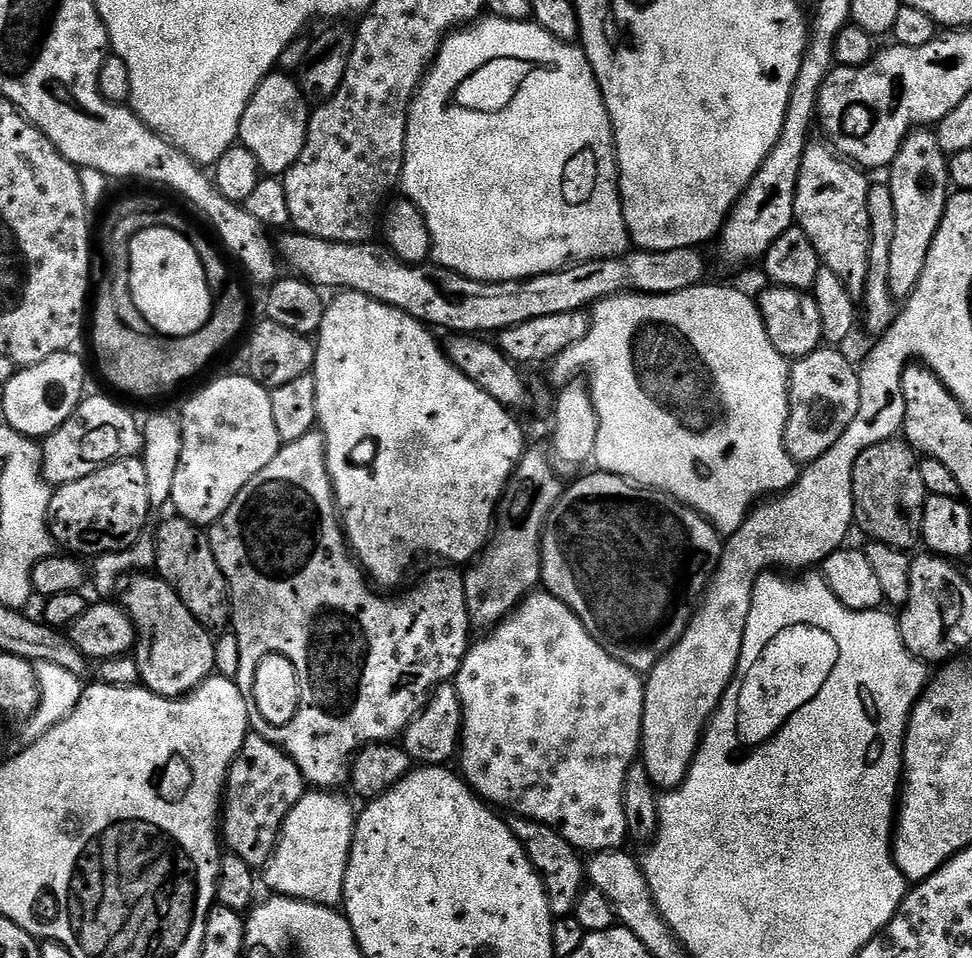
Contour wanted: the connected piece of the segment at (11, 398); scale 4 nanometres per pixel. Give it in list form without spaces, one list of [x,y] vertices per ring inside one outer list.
[[[75,351],[59,352],[50,358],[46,358],[37,364],[29,364],[21,367],[10,378],[10,382],[2,389],[4,396],[4,416],[3,423],[9,424],[14,430],[18,430],[24,436],[33,438],[43,438],[49,436],[62,422],[66,422],[74,414],[74,410],[80,405],[80,401],[85,399],[84,392],[84,364],[75,356]]]

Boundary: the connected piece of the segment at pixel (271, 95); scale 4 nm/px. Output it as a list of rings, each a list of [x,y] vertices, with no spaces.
[[[279,70],[269,71],[252,91],[250,102],[244,107],[242,122],[238,125],[238,140],[246,150],[250,150],[250,154],[254,154],[254,158],[258,158],[264,176],[283,177],[290,166],[298,162],[298,154],[302,154],[302,146],[306,146],[309,115],[309,102],[291,75]]]

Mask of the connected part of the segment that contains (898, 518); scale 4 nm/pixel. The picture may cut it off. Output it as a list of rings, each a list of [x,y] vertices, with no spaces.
[[[893,438],[886,442],[878,442],[870,446],[870,450],[862,450],[858,454],[858,462],[854,462],[854,524],[869,537],[869,541],[886,546],[894,546],[901,550],[911,549],[911,544],[921,539],[922,510],[928,497],[926,486],[922,482],[920,460],[916,449],[908,445],[903,438]]]

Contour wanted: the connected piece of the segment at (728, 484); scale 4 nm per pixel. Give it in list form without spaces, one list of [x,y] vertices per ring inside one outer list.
[[[705,282],[695,288],[678,290],[665,296],[646,296],[639,292],[626,292],[618,296],[607,296],[590,308],[590,327],[582,341],[584,348],[584,364],[592,375],[590,379],[590,395],[596,413],[600,419],[598,442],[594,464],[601,472],[609,472],[612,476],[623,476],[629,482],[635,482],[645,489],[659,488],[667,494],[693,508],[701,516],[705,516],[721,534],[731,534],[742,526],[742,522],[752,511],[754,502],[773,494],[785,492],[796,482],[798,465],[794,457],[784,449],[784,431],[788,421],[788,373],[789,361],[784,359],[778,350],[774,350],[774,342],[770,342],[770,334],[766,334],[764,319],[760,313],[760,305],[744,292],[736,288],[723,288],[720,284]]]

